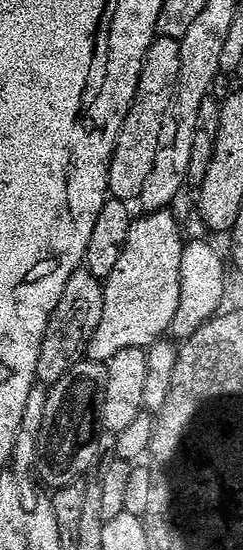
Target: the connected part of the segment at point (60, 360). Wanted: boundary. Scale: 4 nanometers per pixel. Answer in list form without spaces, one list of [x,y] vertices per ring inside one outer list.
[[[85,268],[74,270],[65,280],[65,288],[61,292],[61,300],[57,300],[57,308],[49,316],[45,324],[45,336],[41,336],[41,348],[37,356],[36,379],[40,383],[50,384],[61,380],[73,364],[84,357],[87,342],[93,336],[93,328],[101,320],[101,304],[103,303],[103,284],[92,276]]]

